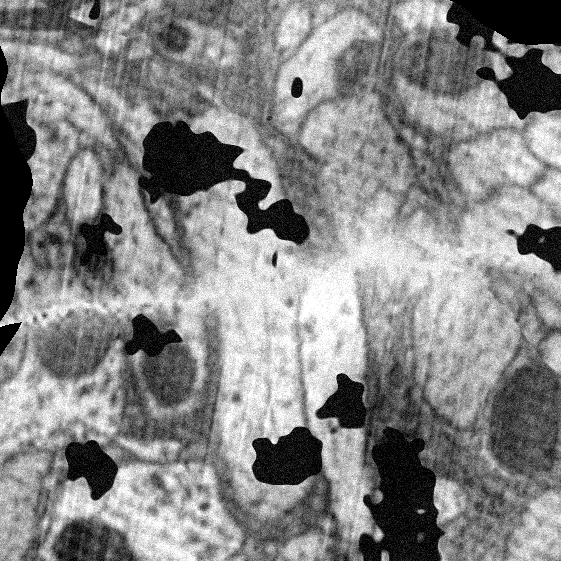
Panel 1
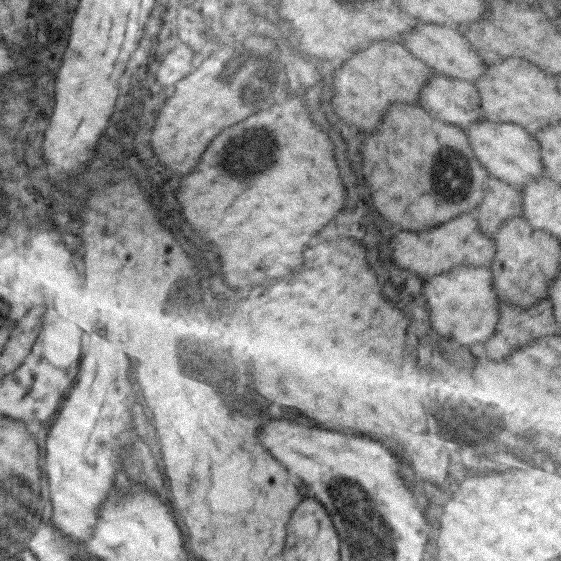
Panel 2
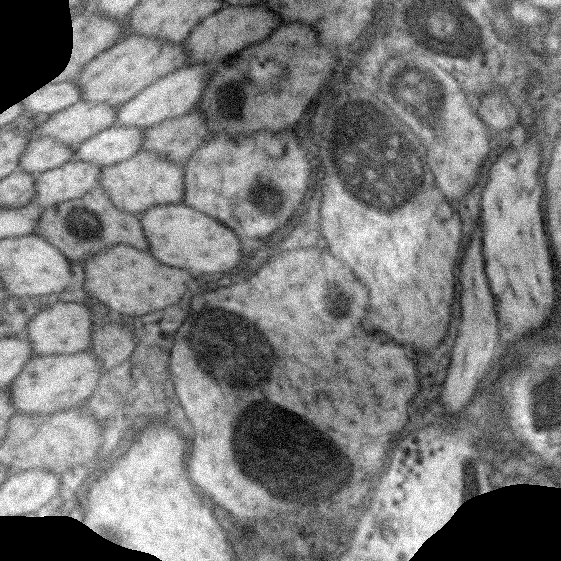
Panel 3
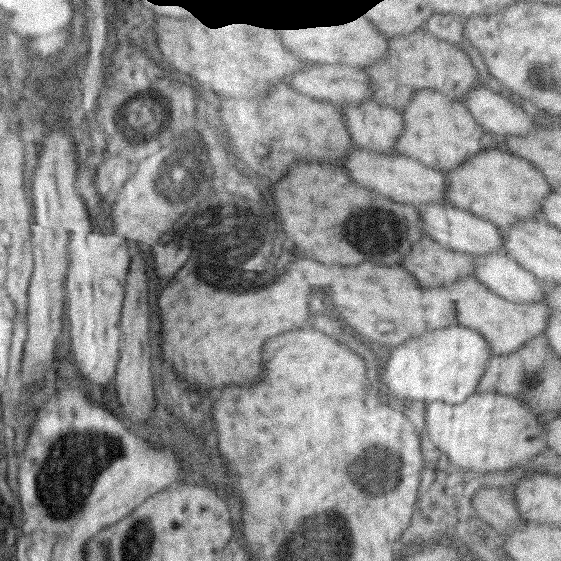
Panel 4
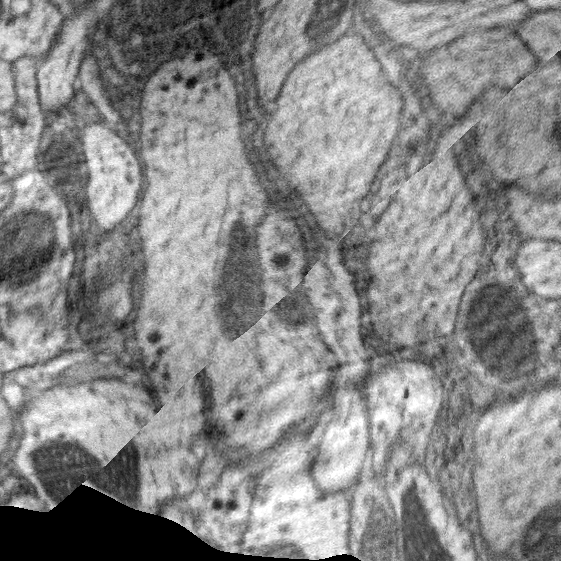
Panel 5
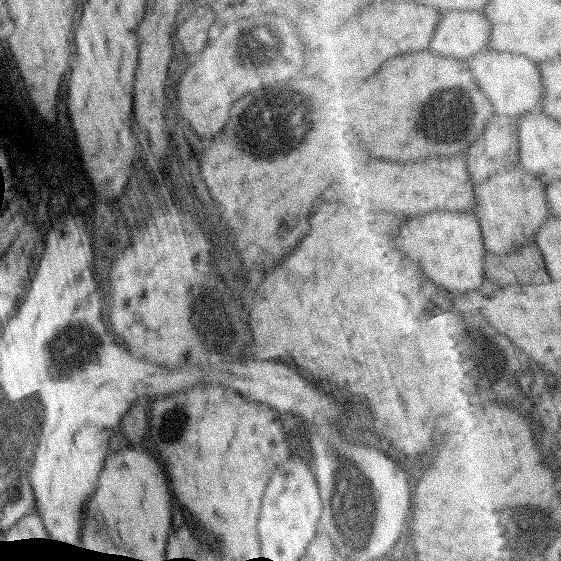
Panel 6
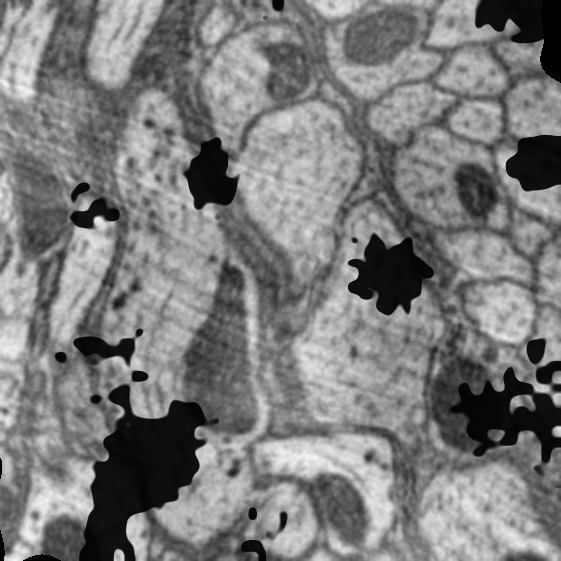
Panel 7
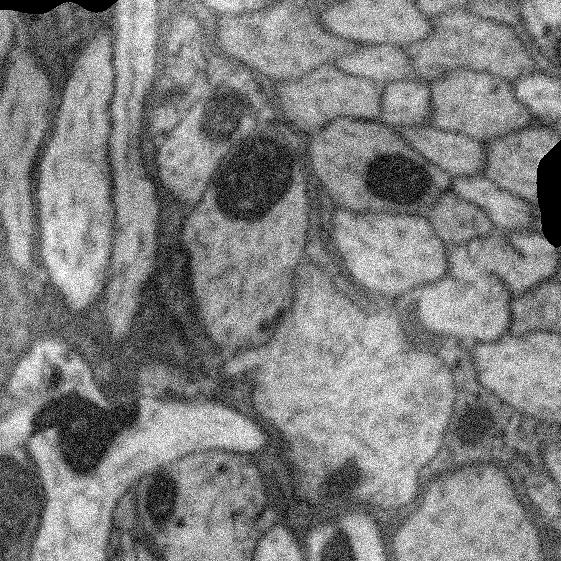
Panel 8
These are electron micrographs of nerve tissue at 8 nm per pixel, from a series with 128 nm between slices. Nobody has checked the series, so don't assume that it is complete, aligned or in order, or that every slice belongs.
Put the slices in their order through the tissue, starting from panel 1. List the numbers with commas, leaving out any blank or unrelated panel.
1, 5, 7, 2, 6, 8, 4, 3

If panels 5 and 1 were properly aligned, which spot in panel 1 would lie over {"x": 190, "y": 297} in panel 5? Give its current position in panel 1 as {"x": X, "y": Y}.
{"x": 241, "y": 392}

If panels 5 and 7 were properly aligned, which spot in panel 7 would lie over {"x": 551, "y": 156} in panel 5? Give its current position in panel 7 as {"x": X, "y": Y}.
{"x": 487, "y": 214}

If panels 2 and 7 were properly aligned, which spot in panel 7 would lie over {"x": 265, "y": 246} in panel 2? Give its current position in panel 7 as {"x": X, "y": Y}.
{"x": 298, "y": 252}

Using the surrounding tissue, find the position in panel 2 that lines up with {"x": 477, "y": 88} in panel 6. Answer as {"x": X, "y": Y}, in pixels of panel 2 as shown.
{"x": 455, "y": 147}

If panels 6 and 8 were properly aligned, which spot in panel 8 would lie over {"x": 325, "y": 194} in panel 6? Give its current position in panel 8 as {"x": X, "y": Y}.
{"x": 309, "y": 237}

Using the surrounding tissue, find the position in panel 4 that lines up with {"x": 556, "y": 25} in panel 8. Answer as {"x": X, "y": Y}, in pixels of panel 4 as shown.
{"x": 521, "y": 51}

